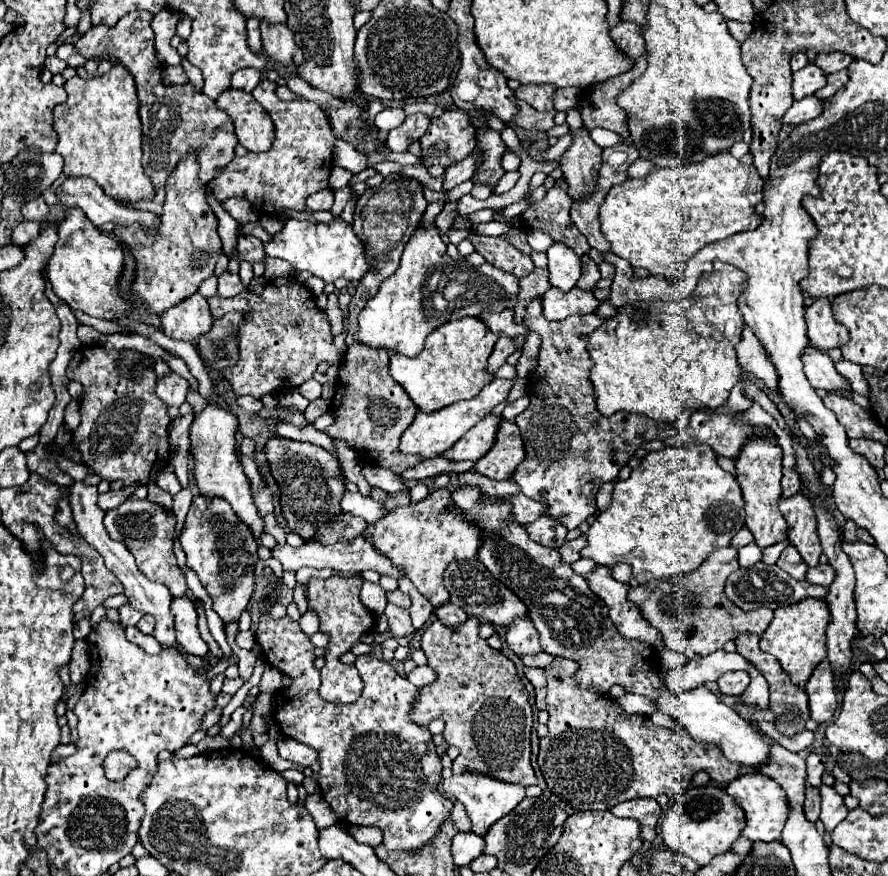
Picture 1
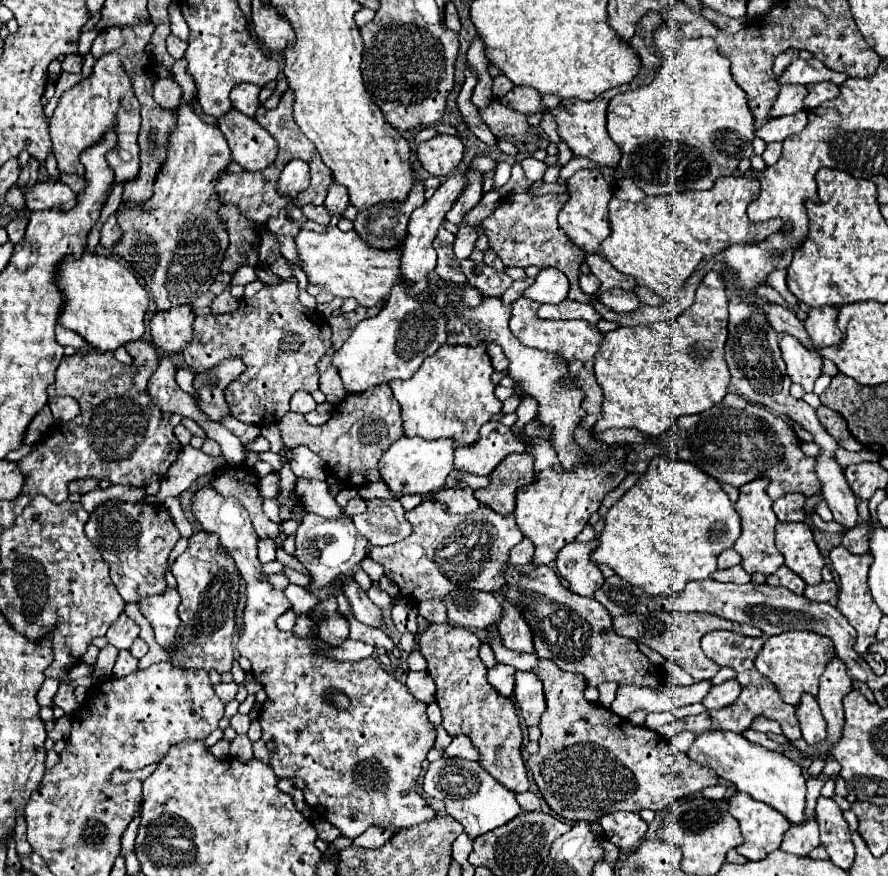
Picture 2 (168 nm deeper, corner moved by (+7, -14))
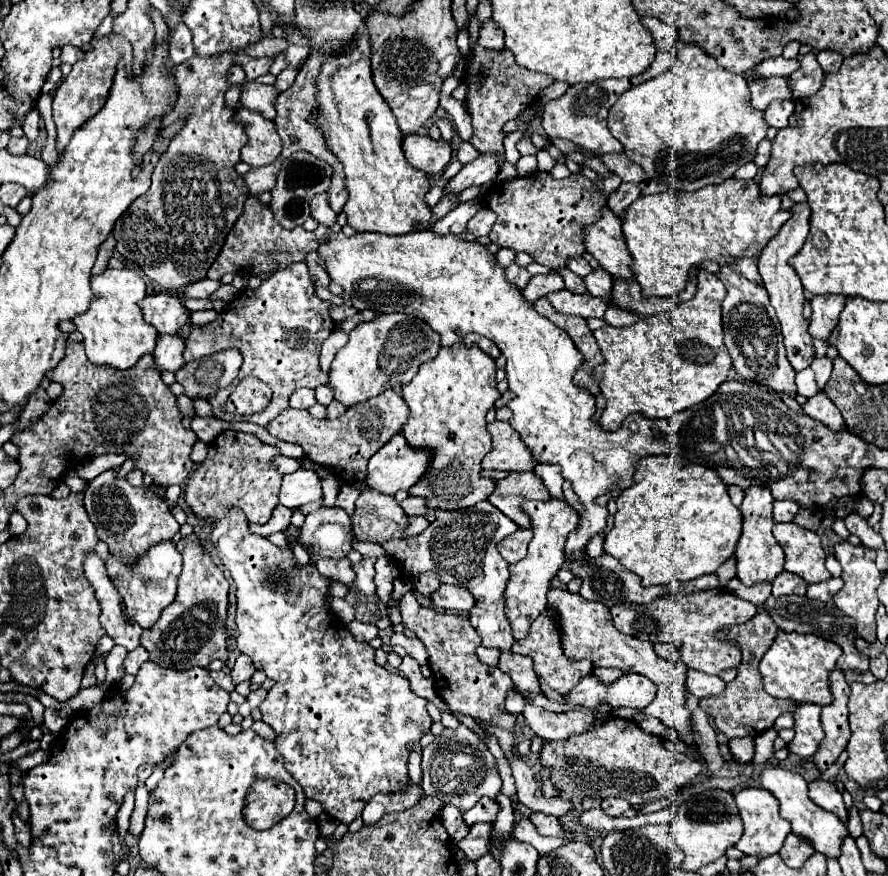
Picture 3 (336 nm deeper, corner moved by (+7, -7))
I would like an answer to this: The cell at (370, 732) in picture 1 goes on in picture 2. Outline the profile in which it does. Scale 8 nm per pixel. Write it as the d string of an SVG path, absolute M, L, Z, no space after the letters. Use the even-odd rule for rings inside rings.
M207 481L193 495L193 515L203 525L205 531L219 535L221 545L233 555L241 577L247 583L247 605L243 611L243 633L239 637L237 651L241 657L251 661L251 671L255 679L265 687L267 701L261 707L259 723L263 729L263 741L267 743L271 765L277 777L301 777L305 781L305 801L319 813L319 817L333 823L345 837L355 839L365 833L371 825L399 833L419 823L427 823L435 817L435 811L425 803L425 799L415 791L417 779L421 775L421 761L427 757L435 741L435 727L427 719L427 705L417 701L399 679L391 677L377 659L369 657L357 663L339 663L313 653L315 647L329 647L319 639L297 639L291 631L283 633L275 627L275 619L283 615L291 603L283 591L275 591L257 559L257 533L251 525L249 513L237 499L221 497L211 481ZM327 689L341 689L349 695L349 709L337 711L323 701Z

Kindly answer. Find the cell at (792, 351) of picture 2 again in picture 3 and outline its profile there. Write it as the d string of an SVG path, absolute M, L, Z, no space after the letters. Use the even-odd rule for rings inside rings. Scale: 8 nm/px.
M807 202L803 204L795 204L791 208L791 218L789 222L779 230L779 234L767 244L767 248L761 252L757 268L759 274L763 278L763 284L771 296L771 306L775 308L779 322L781 322L781 330L783 330L783 338L785 338L785 348L787 348L787 360L789 364L795 368L795 372L805 370L811 360L815 358L815 348L811 344L811 336L807 332L807 320L803 318L803 304L805 304L805 294L803 294L803 284L797 276L797 272L789 266L789 258L795 256L795 252L801 250L801 246L805 244L805 238L809 234L809 216L811 216L811 208Z

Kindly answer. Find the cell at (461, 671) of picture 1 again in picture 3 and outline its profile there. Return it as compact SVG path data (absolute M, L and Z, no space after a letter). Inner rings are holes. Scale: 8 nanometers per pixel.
M407 592L399 606L401 606L401 616L403 616L401 624L407 630L411 630L429 650L429 666L431 666L431 672L433 672L433 678L435 678L435 688L437 688L439 696L451 706L451 710L463 712L463 714L473 716L473 718L481 718L487 724L495 724L495 726L501 726L501 728L513 732L515 730L515 718L501 712L501 708L505 706L505 696L513 688L513 680L509 680L509 676L505 676L497 666L485 666L483 662L479 662L475 650L481 644L481 638L477 636L477 630L469 624L469 620L465 616L459 616L459 614L451 614L451 612L441 614L439 610L423 608L415 600L413 592Z

